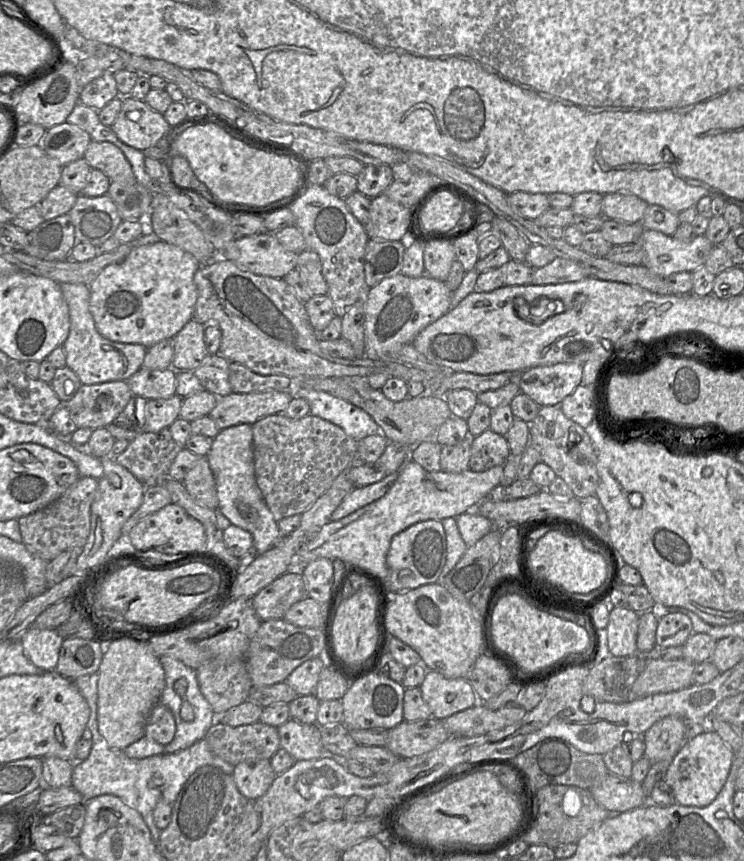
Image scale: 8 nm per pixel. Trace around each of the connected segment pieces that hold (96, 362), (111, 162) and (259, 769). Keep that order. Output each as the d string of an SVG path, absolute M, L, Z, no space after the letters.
M61 283L61 290L70 314L70 331L62 345L66 354L66 366L76 373L82 384L127 381L143 366L148 348L142 344L114 342L100 334L90 311L90 287L88 285Z
M91 141L84 158L93 169L99 169L110 180L135 178L131 164L124 153L111 142Z
M270 759L241 762L234 767L232 775L239 792L250 800L263 796L276 777Z

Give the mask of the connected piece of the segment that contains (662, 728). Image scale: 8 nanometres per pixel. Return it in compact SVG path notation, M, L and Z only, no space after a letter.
M668 716L654 723L643 735L644 757L651 765L672 760L682 748L685 740L684 722L681 718Z

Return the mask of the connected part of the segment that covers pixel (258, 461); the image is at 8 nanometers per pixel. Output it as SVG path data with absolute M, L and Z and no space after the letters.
M276 413L256 421L252 430L256 483L276 522L305 512L341 472L358 462L358 441L318 416L292 419Z

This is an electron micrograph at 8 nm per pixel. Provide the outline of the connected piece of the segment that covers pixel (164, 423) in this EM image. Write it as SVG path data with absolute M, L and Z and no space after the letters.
M175 394L169 398L147 401L146 417L143 431L158 432L170 427L179 418L183 398Z

